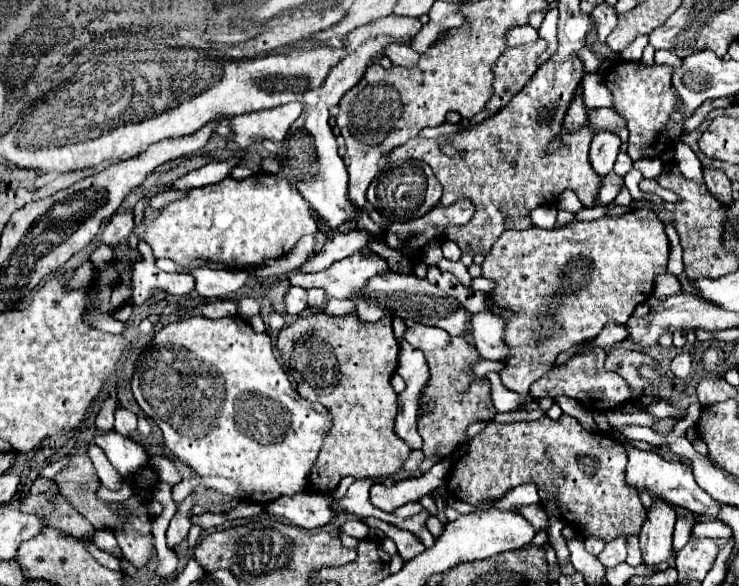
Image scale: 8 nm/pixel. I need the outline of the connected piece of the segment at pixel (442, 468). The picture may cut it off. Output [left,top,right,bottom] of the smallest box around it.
[371,459,453,513]

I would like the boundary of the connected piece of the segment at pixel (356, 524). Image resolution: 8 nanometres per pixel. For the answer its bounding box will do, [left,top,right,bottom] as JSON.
[341,519,370,539]

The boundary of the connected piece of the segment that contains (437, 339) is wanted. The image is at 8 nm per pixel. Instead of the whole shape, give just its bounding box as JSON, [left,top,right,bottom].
[403,325,497,457]

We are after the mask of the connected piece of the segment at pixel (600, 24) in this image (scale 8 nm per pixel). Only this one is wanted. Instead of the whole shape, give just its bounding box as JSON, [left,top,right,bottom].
[591,3,617,43]

